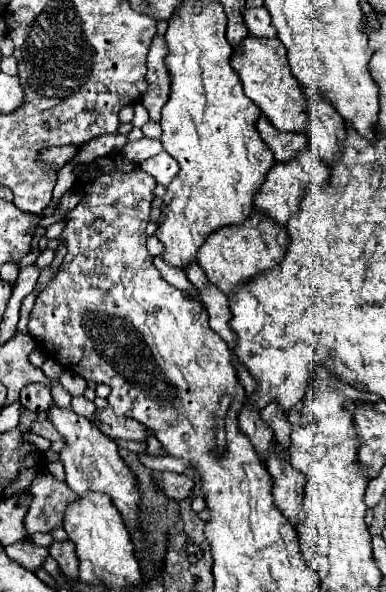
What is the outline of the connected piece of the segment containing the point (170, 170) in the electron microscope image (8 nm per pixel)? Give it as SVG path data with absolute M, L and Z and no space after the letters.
M160 152L158 156L144 160L140 166L146 174L150 174L156 180L156 184L162 186L170 184L170 180L178 174L178 162L168 152Z

